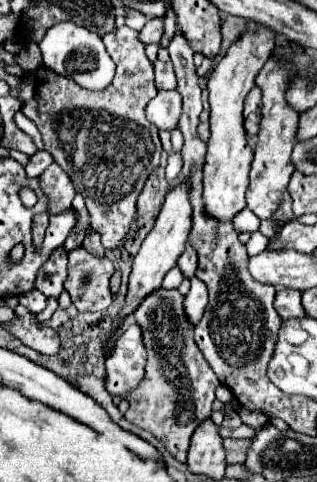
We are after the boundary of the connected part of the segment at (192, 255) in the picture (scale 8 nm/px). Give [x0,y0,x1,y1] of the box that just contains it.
[179,243,199,277]

